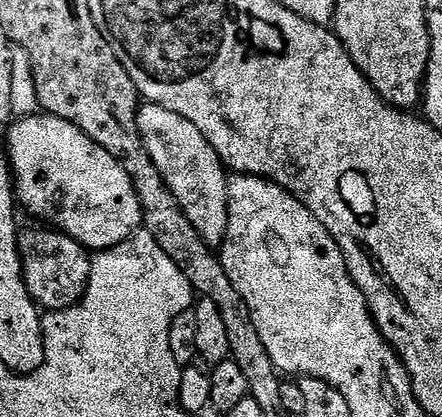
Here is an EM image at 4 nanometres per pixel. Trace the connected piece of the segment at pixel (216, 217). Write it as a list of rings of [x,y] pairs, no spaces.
[[[147,103],[138,110],[137,120],[139,122],[139,135],[143,138],[143,146],[147,148],[147,154],[151,156],[151,162],[161,171],[161,175],[167,178],[167,185],[171,193],[179,200],[179,204],[187,211],[187,216],[195,222],[195,228],[200,230],[204,238],[212,242],[219,241],[227,233],[227,228],[233,225],[233,209],[229,204],[231,199],[231,187],[229,184],[229,173],[225,168],[225,162],[211,143],[207,136],[189,119],[169,111],[165,107],[154,103]]]

